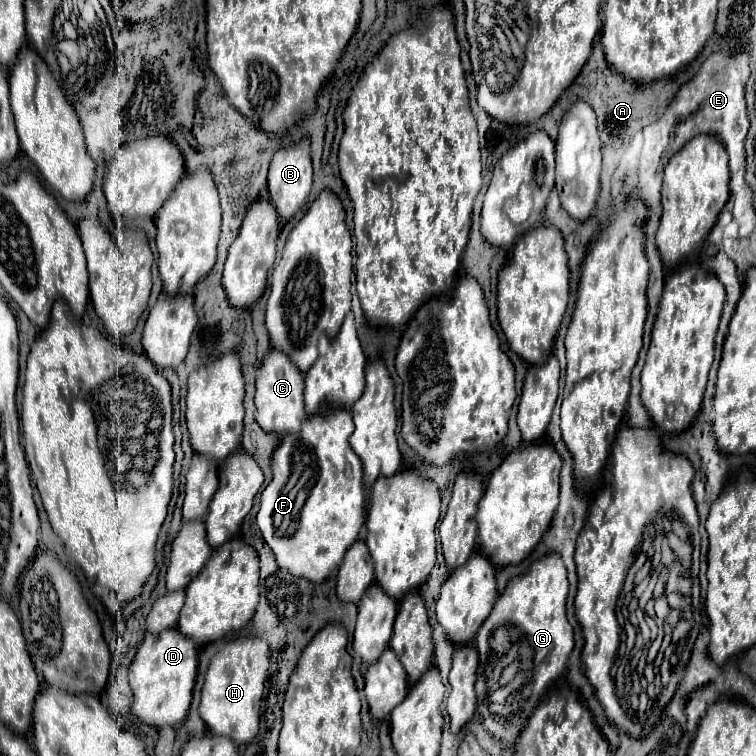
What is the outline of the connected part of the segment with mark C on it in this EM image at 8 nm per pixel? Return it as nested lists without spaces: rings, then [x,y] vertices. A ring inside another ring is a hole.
[[[274,347],[270,349],[260,367],[254,403],[256,403],[256,423],[266,433],[276,433],[284,437],[288,433],[300,431],[302,423],[308,419],[308,413],[304,409],[304,373],[298,371],[298,367],[294,367],[290,359],[286,359],[286,355],[282,355],[282,351]]]

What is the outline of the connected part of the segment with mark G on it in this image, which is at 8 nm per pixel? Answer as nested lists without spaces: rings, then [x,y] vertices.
[[[550,553],[532,563],[528,573],[514,577],[506,585],[490,619],[486,619],[476,635],[480,657],[476,677],[478,713],[486,731],[494,735],[504,749],[514,747],[544,691],[558,681],[566,669],[568,655],[574,647],[572,625],[566,619],[566,593],[566,567],[558,553]]]

